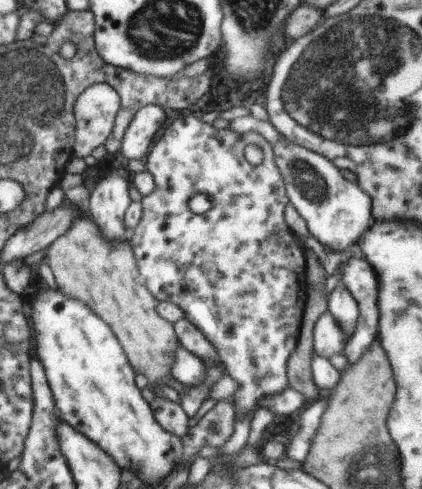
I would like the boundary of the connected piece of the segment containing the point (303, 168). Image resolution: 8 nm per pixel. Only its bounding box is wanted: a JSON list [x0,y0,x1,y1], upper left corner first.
[272,136,374,252]

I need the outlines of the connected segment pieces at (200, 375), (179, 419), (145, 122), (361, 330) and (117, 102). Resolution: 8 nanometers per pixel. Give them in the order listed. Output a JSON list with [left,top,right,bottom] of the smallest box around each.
[[172,346,206,388],[150,393,190,437],[120,105,166,160],[340,257,380,365],[72,83,122,159]]

